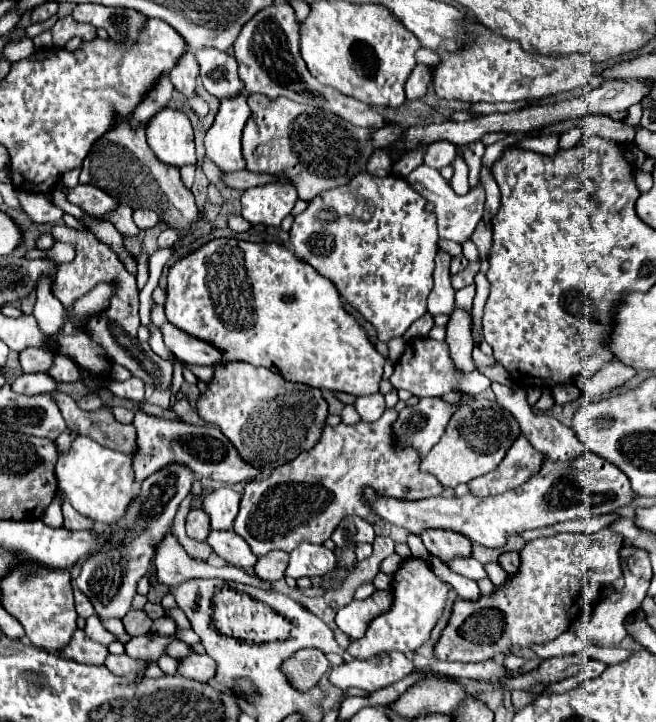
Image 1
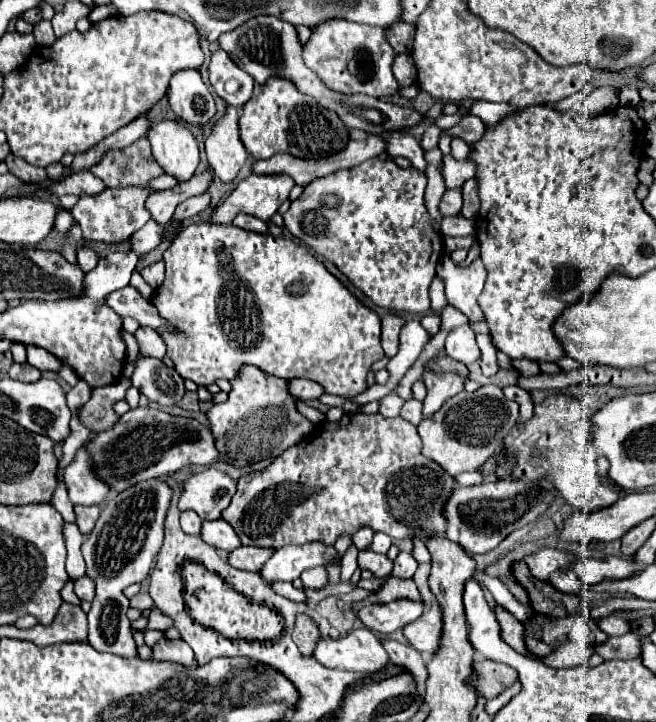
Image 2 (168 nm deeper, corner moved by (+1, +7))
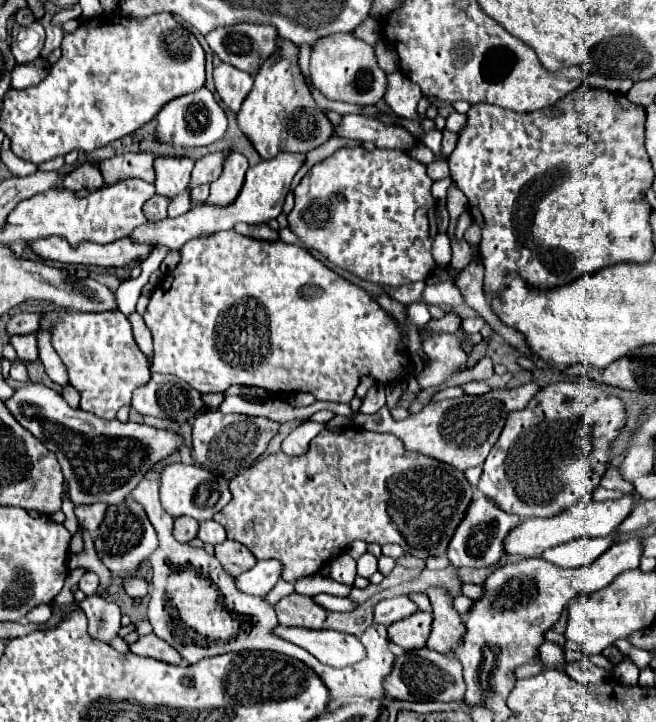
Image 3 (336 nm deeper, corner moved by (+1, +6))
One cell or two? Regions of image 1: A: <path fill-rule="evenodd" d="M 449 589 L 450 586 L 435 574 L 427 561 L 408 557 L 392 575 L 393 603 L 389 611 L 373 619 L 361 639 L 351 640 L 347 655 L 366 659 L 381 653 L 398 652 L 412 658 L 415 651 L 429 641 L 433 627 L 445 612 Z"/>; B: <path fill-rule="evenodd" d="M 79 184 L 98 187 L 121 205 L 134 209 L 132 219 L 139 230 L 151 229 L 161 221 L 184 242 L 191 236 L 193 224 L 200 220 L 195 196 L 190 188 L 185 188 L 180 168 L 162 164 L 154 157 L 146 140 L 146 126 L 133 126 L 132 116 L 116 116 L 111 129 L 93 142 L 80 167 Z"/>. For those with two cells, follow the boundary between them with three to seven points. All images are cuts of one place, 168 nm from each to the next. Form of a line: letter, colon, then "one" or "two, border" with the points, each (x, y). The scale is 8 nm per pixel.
A: one
B: two, border (134, 210), (138, 208), (151, 209), (160, 220)

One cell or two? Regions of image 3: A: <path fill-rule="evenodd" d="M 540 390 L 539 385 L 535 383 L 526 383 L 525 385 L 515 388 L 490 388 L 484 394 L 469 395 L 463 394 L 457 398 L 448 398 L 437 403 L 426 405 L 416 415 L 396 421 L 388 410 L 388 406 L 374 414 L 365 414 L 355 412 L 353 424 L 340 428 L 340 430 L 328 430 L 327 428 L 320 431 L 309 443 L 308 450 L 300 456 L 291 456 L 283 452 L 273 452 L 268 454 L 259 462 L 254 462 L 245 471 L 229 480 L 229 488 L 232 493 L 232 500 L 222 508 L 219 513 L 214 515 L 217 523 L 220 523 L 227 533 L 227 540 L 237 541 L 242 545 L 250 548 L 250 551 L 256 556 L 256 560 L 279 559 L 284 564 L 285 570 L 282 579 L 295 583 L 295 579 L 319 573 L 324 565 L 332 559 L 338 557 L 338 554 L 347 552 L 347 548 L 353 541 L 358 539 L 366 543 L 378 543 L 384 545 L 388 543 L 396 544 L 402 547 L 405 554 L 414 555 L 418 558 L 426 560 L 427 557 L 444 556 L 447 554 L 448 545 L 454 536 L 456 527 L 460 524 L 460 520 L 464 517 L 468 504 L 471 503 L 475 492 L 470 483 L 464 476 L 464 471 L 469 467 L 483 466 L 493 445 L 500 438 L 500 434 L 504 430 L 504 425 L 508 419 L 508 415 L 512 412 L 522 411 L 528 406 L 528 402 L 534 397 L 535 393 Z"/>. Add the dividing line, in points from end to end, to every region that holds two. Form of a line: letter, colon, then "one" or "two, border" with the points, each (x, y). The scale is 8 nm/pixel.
A: two, border (352, 425), (377, 432), (391, 432), (409, 450), (431, 456), (463, 471)

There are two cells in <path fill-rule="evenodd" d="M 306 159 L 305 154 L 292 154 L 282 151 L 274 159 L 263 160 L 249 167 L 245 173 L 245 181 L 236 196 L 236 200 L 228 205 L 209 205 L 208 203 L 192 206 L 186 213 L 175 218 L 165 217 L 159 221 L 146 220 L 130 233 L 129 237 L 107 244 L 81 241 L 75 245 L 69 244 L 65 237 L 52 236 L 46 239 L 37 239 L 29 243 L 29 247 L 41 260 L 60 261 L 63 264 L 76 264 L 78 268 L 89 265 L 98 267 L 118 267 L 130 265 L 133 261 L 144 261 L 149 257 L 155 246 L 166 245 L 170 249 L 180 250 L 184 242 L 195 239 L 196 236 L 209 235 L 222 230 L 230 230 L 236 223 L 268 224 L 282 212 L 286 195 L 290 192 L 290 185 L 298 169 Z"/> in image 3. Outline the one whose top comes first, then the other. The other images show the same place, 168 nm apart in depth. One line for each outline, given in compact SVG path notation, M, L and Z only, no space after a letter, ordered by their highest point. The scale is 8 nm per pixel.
M282 151L274 159L263 160L249 167L245 173L245 181L236 196L236 200L228 205L209 205L208 203L192 206L186 213L175 218L165 217L159 221L146 220L130 233L132 242L139 245L162 246L180 250L184 242L195 239L196 236L209 235L222 230L230 230L236 223L268 224L282 212L286 195L298 169L306 159L305 154L292 154Z
M52 236L46 239L37 239L28 244L33 250L34 254L41 260L60 261L63 264L76 264L78 268L85 268L89 265L95 265L98 267L118 267L122 268L125 265L130 265L133 261L144 261L149 257L153 246L139 245L132 242L131 238L125 237L124 239L118 239L118 241L107 244L92 243L90 241L81 241L75 245L69 244L65 237Z

